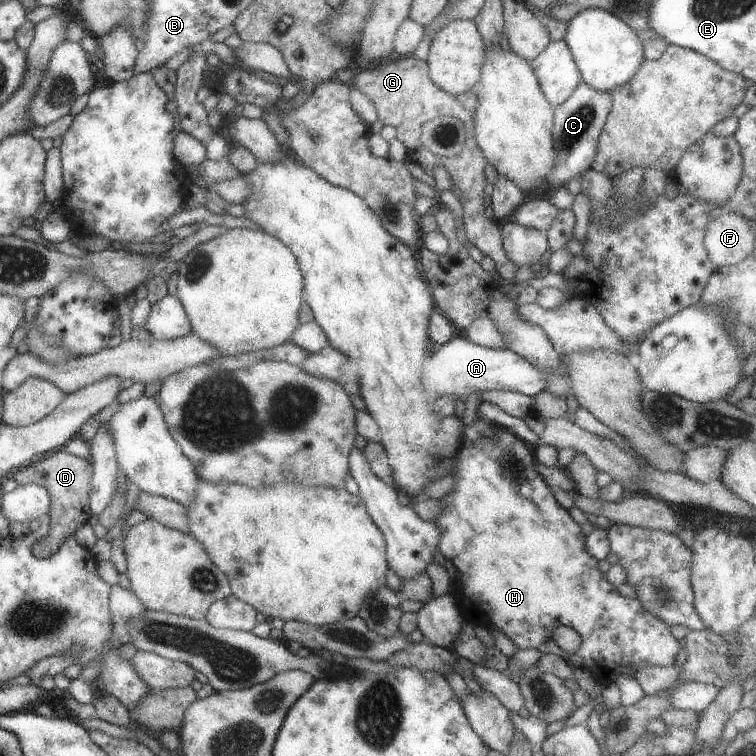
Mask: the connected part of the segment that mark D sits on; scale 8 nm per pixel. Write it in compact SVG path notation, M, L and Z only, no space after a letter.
M62 448L51 451L45 456L34 459L28 465L17 467L9 476L17 485L35 483L47 491L49 508L46 514L49 519L49 534L55 538L73 535L91 516L88 507L88 490L92 466L89 459L71 455Z

